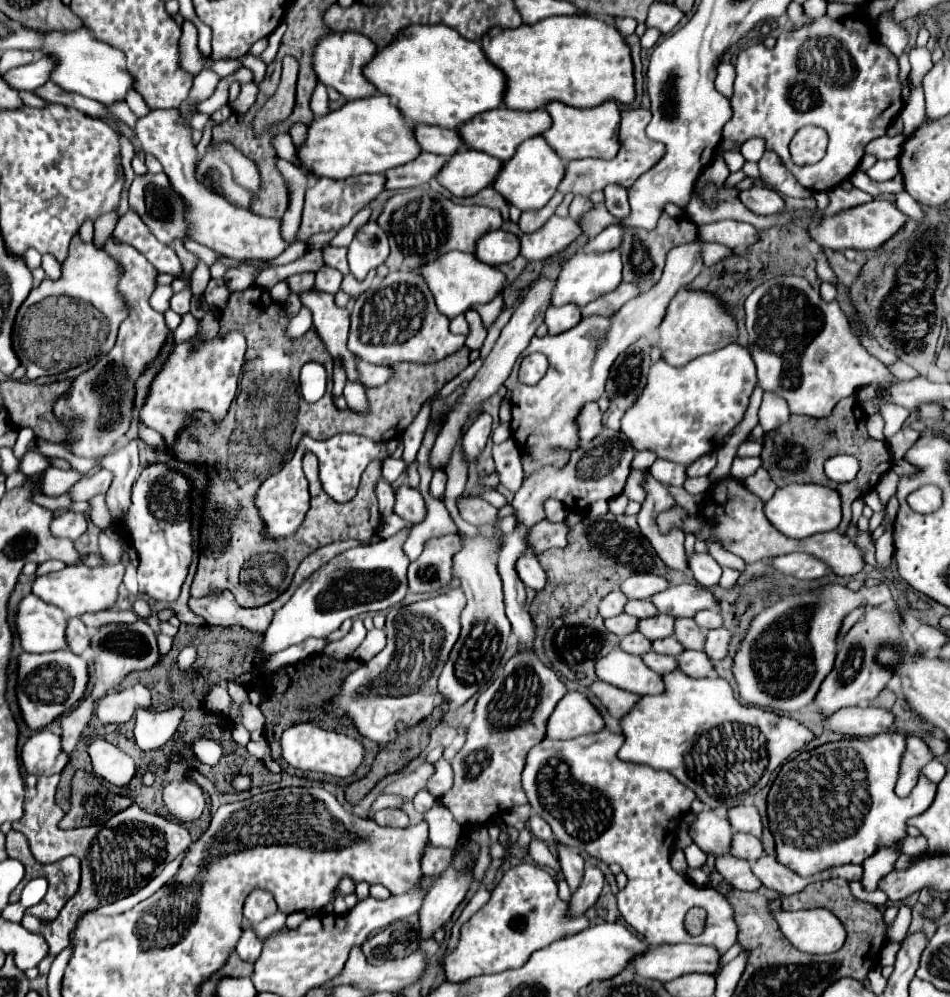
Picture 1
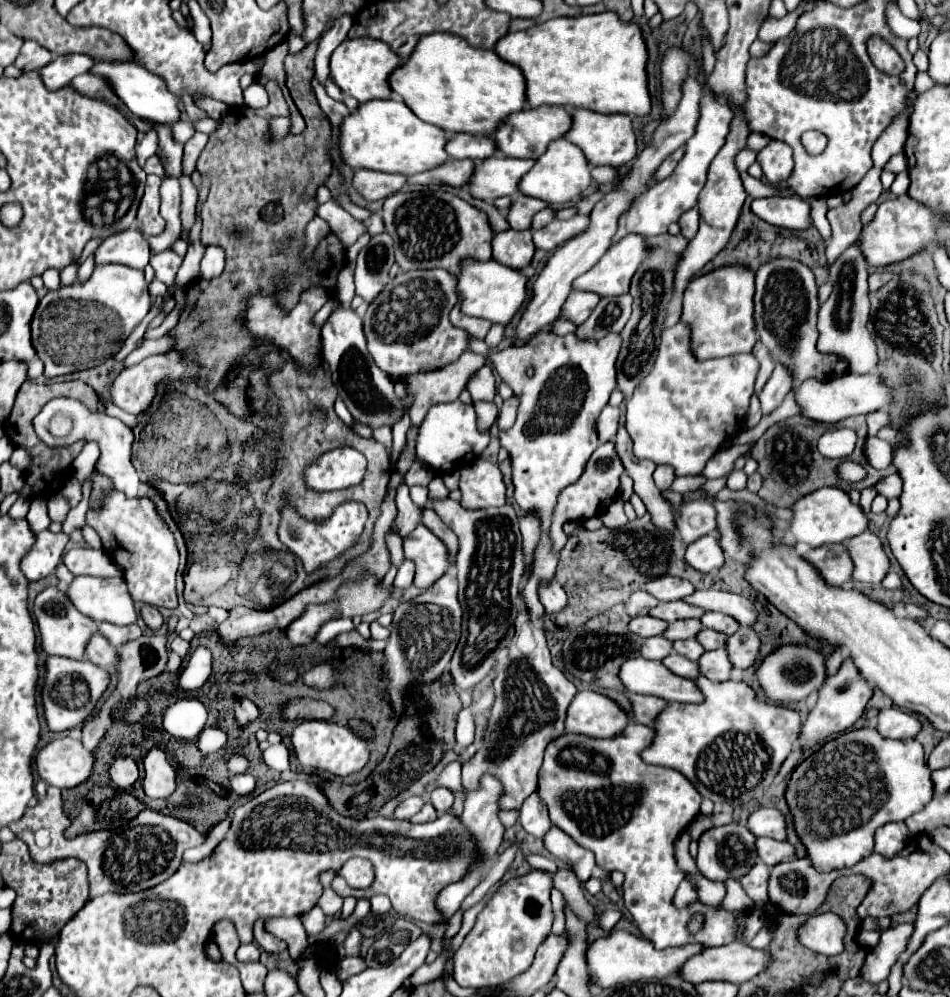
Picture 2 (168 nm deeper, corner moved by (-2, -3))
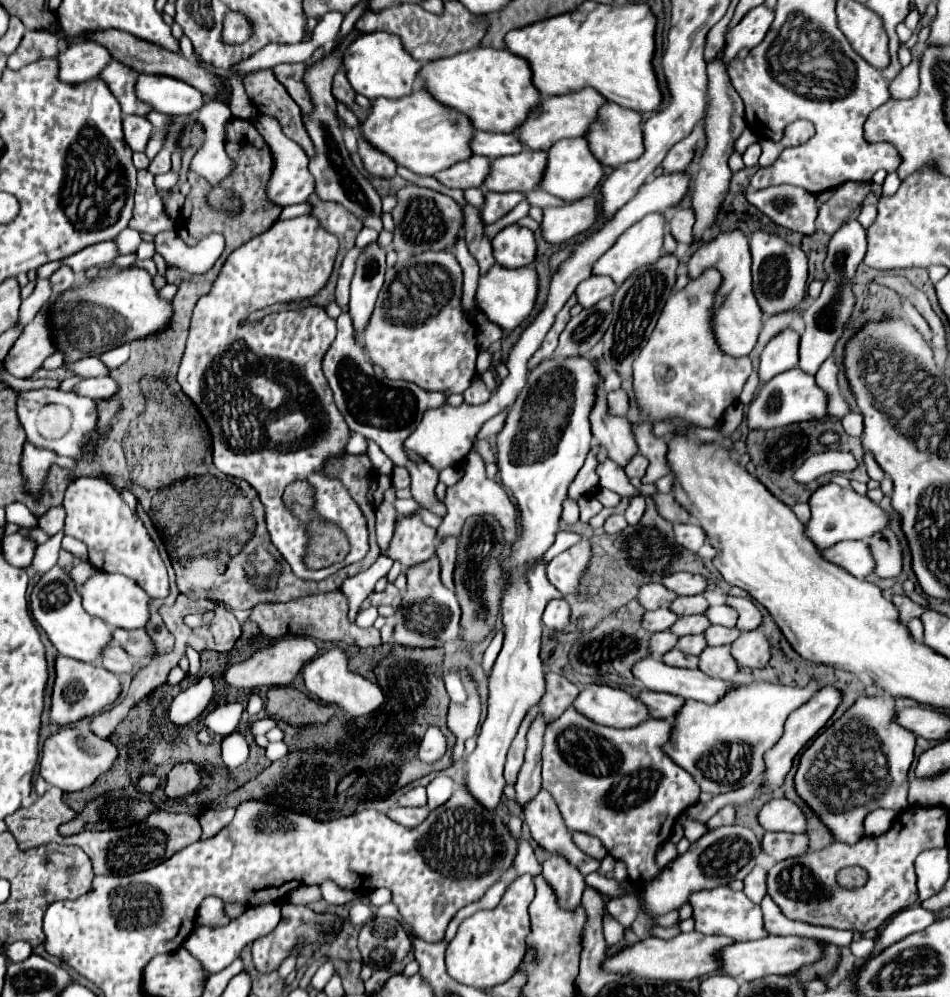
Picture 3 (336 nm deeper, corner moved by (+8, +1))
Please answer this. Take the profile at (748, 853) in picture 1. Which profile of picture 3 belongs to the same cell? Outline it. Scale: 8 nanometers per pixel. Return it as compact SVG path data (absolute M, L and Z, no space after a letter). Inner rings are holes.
M766 832L762 838L762 850L776 862L802 856L808 852L808 836L790 832Z

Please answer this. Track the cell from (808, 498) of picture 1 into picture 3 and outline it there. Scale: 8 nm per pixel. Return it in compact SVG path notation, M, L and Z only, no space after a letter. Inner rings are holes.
M832 482L826 486L820 486L812 494L810 508L812 508L812 518L806 524L806 534L820 550L828 550L830 546L842 540L868 540L876 532L884 530L890 522L890 516L868 496L860 496L852 488L840 488Z

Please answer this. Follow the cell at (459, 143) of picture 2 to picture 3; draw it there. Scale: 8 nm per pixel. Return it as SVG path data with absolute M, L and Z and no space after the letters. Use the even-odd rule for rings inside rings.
M476 132L472 140L472 152L486 158L500 158L510 154L520 154L526 146L520 142L518 134L492 134L492 132Z

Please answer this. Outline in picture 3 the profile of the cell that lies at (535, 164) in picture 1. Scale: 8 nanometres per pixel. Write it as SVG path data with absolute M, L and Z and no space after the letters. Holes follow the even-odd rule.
M568 138L562 142L556 142L550 152L548 152L548 168L544 172L544 180L540 182L540 186L564 200L578 200L590 192L596 190L596 186L600 184L604 176L604 166L596 160L596 156L592 154L588 140L586 138Z

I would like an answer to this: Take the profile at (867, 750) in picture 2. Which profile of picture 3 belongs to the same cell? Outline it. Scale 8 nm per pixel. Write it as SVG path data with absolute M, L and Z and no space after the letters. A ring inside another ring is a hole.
M862 694L832 726L828 726L802 754L800 766L796 772L796 792L800 798L822 818L822 822L830 828L836 840L846 844L858 842L864 836L862 822L868 812L876 808L888 808L894 812L902 812L908 806L908 770L914 760L914 734L902 728L896 722L896 698L882 696L866 696ZM870 782L864 790L856 790L856 784Z

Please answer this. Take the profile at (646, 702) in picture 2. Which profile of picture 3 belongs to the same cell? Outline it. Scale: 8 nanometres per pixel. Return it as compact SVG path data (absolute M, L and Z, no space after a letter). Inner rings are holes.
M644 690L640 694L640 700L646 702L646 706L650 708L652 718L664 718L664 720L674 720L678 710L684 706L684 698L678 698L674 694L666 694L666 692L652 692L652 690Z

